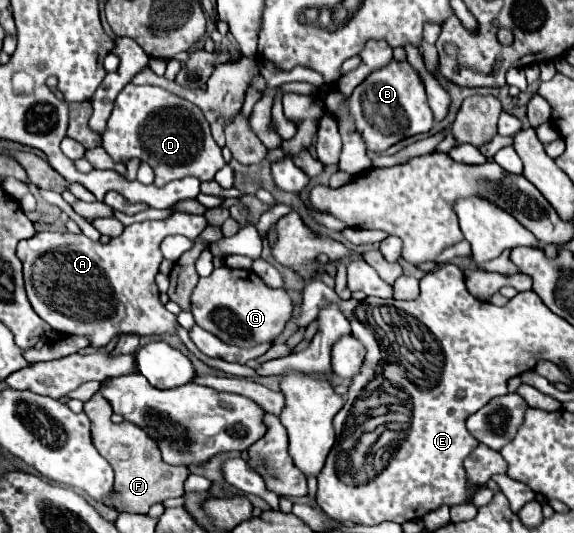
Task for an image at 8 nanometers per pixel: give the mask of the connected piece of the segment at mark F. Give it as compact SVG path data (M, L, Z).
M96 393L90 401L84 403L84 413L90 417L90 423L92 423L94 447L112 465L112 469L116 473L114 491L110 497L104 499L104 505L108 505L116 511L145 515L152 505L162 503L170 497L184 495L184 481L190 475L188 467L164 463L158 443L144 429L140 429L138 425L134 425L130 421L114 425L110 421L110 417L112 417L110 403L100 393Z

